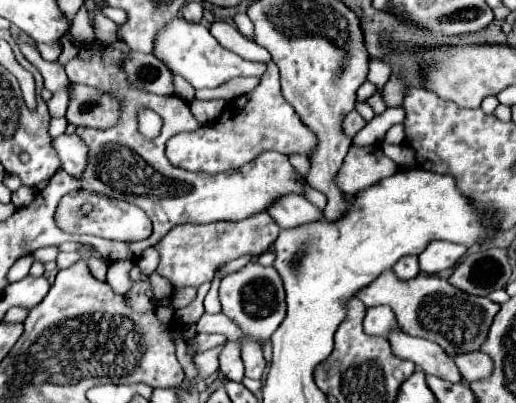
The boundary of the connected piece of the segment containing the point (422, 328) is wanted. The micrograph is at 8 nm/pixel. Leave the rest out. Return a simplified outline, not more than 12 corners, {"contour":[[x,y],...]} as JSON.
{"contour":[[424,273],[358,297],[450,357],[478,351],[500,305]]}

